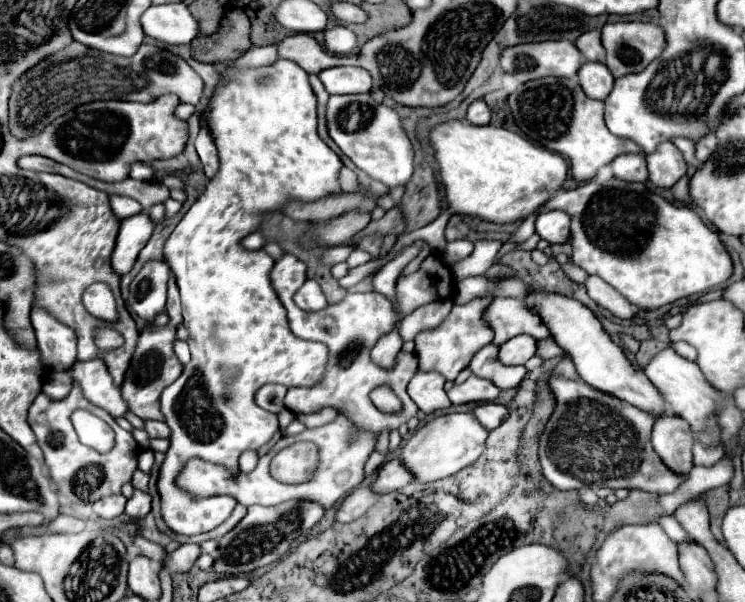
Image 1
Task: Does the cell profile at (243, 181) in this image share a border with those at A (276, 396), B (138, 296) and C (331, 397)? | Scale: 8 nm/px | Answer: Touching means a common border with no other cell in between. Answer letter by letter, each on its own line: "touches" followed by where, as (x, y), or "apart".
A: touches (262, 407)
B: touches (168, 264)
C: touches (296, 335)

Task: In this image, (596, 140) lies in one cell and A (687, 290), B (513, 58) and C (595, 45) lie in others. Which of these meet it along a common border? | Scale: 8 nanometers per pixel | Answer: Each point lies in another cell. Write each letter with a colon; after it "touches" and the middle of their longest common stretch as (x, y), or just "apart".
A: touches (587, 180)
B: touches (553, 76)
C: apart

